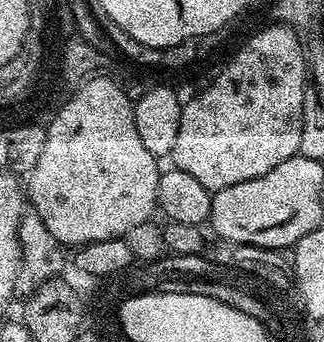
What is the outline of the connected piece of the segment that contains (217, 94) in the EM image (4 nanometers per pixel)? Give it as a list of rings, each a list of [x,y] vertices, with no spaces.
[[[271,23],[271,28],[262,28],[255,36],[250,36],[238,48],[238,53],[227,62],[226,65],[215,75],[210,85],[203,87],[189,101],[182,105],[180,114],[180,130],[176,130],[176,146],[172,146],[169,159],[173,167],[184,170],[184,174],[192,174],[200,186],[204,186],[211,194],[224,190],[228,186],[236,186],[238,182],[248,182],[252,178],[260,178],[268,174],[268,170],[276,170],[280,162],[288,162],[288,158],[299,155],[300,136],[302,123],[304,122],[305,98],[308,87],[308,56],[304,51],[303,41],[299,33],[281,23]]]

